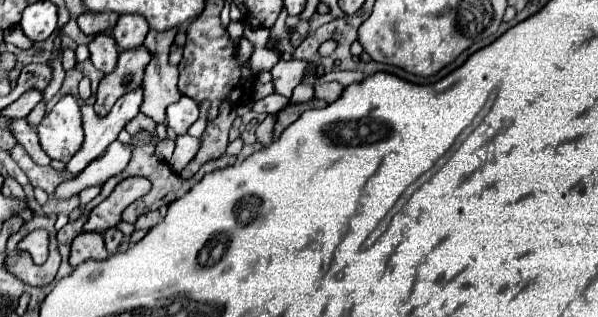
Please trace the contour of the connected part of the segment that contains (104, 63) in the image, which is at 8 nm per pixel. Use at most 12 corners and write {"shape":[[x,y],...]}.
{"shape":[[99,33],[89,43],[93,65],[111,73],[119,49],[111,35]]}

